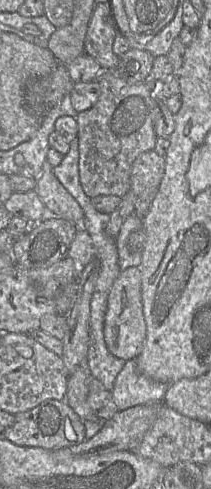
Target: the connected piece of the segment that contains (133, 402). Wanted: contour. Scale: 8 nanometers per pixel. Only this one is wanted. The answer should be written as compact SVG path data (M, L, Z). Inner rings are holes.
M136 360L126 361L112 389L112 398L119 411L145 404L161 404L170 386L142 374Z

